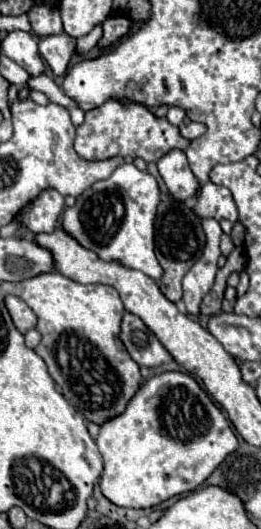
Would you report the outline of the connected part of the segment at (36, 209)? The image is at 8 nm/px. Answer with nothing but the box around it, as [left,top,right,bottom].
[27,190,65,234]

